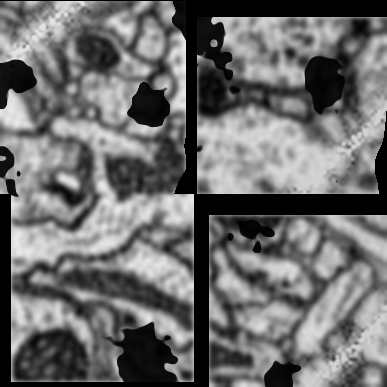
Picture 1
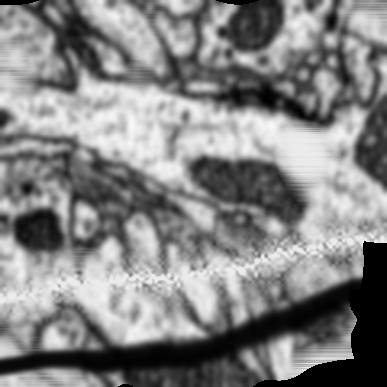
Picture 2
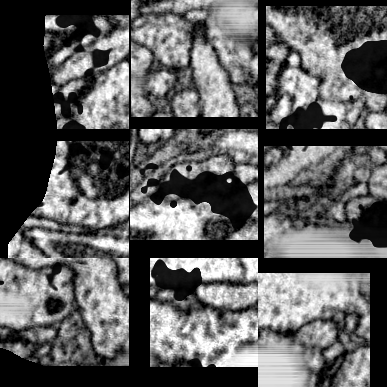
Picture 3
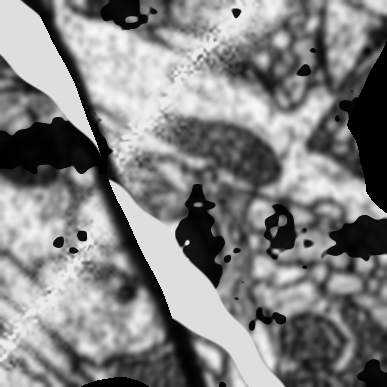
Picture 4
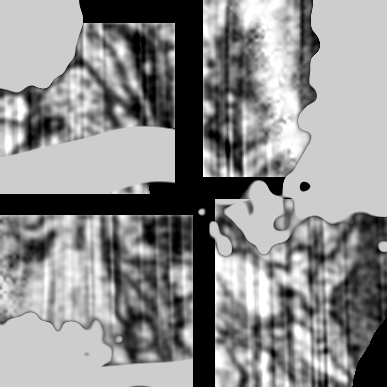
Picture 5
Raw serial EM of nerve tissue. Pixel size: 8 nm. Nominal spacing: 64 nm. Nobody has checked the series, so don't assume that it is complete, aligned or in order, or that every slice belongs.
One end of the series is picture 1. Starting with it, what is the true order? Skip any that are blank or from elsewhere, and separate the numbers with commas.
1, 3, 5, 4, 2

